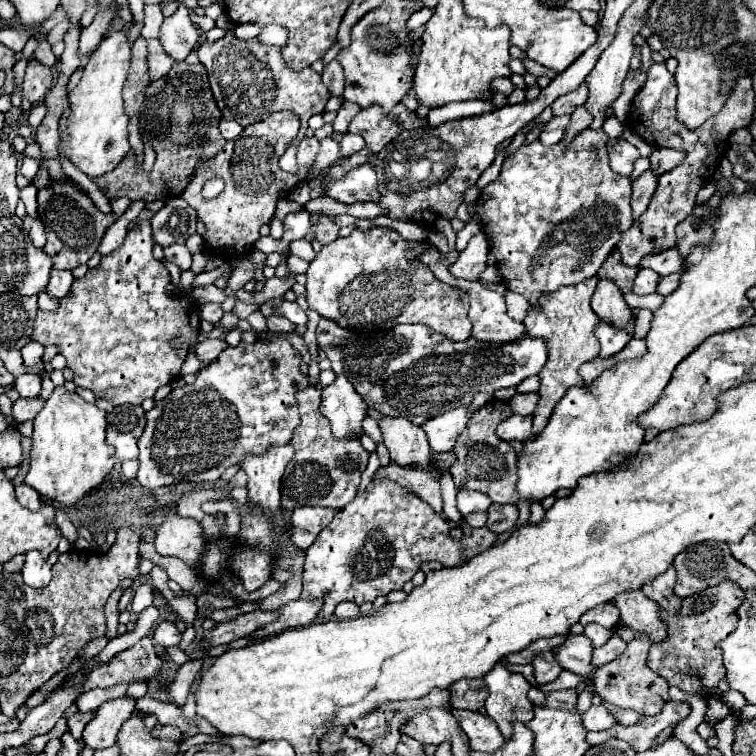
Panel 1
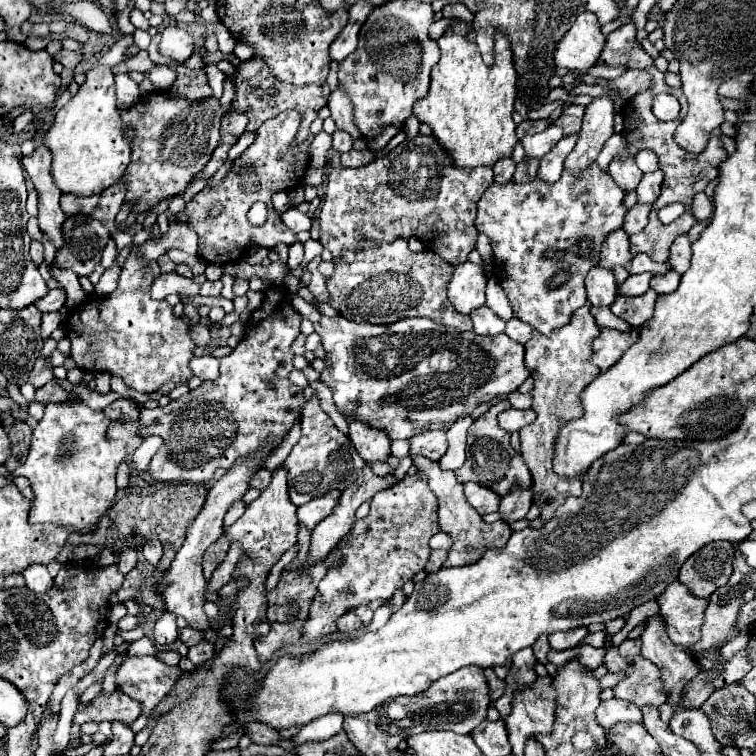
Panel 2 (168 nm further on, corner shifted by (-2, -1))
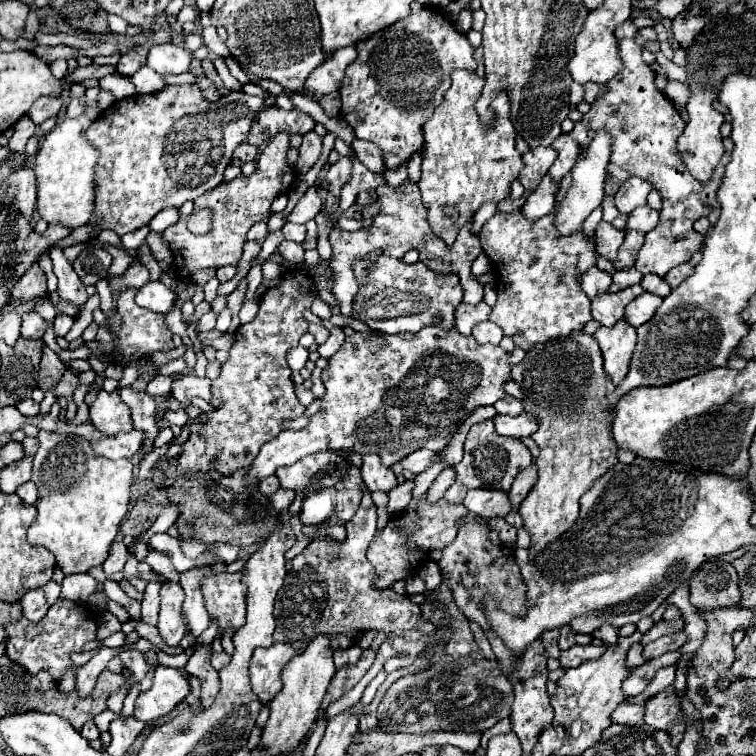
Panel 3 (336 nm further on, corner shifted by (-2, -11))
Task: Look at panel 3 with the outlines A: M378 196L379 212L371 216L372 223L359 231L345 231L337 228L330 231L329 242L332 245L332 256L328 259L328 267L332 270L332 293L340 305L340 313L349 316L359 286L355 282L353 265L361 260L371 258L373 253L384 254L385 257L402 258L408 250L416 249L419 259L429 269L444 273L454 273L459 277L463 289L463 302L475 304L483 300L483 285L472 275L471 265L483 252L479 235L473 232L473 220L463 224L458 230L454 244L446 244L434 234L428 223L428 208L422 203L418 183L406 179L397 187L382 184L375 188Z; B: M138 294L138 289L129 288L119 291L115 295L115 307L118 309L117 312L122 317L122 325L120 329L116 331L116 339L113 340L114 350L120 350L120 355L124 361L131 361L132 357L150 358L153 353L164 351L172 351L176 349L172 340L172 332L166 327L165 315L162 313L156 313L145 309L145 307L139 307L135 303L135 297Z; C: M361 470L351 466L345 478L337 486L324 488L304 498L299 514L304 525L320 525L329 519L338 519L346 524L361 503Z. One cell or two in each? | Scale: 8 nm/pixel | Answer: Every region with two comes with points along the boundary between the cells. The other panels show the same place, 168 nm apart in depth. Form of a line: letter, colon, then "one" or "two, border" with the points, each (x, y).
A: one
B: one
C: one

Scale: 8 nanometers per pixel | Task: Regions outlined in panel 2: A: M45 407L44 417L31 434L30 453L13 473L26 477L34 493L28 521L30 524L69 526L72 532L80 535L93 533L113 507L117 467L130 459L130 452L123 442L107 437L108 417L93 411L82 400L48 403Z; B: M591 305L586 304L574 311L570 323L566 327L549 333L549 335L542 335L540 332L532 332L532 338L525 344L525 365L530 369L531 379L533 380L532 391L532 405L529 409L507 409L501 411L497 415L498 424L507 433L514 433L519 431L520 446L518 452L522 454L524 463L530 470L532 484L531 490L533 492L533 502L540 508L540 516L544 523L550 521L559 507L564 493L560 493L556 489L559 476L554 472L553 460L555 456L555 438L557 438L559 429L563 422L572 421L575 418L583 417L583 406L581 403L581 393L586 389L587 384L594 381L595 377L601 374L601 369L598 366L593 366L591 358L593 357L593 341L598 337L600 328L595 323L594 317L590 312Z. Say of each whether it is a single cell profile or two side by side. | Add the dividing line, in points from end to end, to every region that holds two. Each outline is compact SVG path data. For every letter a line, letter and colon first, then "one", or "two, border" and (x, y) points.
A: one
B: two, border (531, 407), (536, 416), (532, 422), (519, 431)

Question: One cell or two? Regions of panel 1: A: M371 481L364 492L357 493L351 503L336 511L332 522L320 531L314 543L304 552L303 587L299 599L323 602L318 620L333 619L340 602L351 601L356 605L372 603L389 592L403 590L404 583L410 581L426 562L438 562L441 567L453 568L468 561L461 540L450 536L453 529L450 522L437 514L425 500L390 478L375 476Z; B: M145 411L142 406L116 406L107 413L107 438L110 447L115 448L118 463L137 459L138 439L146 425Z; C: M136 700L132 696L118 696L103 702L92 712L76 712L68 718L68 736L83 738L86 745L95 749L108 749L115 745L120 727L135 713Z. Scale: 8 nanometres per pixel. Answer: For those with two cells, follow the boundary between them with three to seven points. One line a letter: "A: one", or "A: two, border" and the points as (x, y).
A: one
B: one
C: two, border (95, 711), (83, 727), (82, 737)

